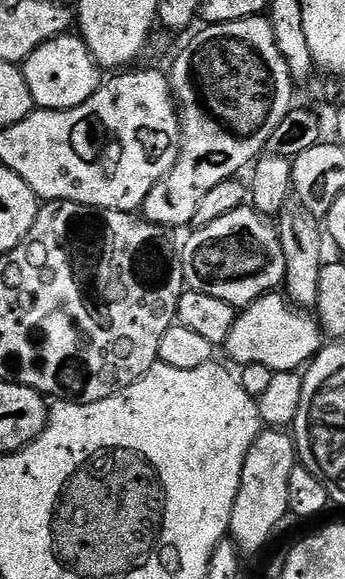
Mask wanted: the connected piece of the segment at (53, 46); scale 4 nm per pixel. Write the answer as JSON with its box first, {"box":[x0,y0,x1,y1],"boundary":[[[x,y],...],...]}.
{"box":[21,35,100,109],"boundary":[[[63,35],[36,47],[32,55],[21,66],[23,75],[26,76],[28,87],[32,91],[32,99],[35,106],[39,109],[71,109],[80,107],[88,100],[91,95],[98,90],[100,84],[100,66],[90,54],[90,48],[86,46],[85,41],[78,35]]]}

